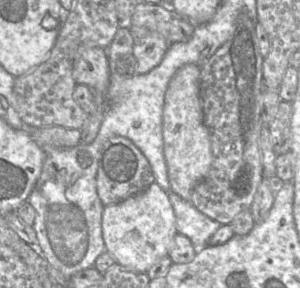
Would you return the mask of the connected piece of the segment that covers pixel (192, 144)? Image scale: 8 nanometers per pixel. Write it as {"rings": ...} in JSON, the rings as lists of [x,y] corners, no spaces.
{"rings":[[[192,63],[182,66],[168,84],[163,105],[162,135],[169,183],[173,192],[189,202],[192,189],[206,177],[212,164],[211,141],[200,96],[200,75],[200,66]]]}

